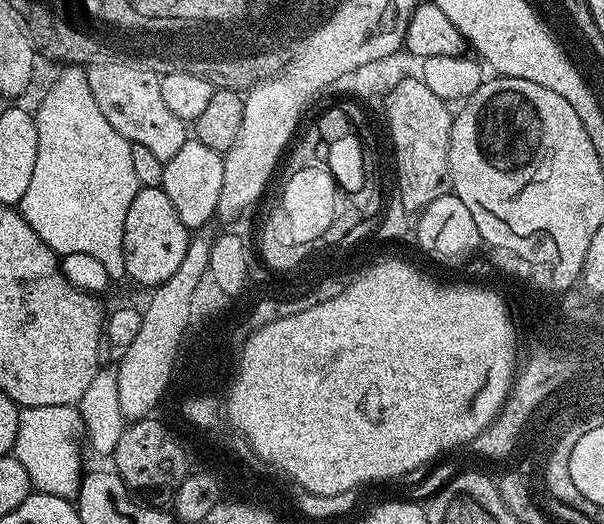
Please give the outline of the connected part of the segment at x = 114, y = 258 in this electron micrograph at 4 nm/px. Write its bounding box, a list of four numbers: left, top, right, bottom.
[20,66,139,278]

